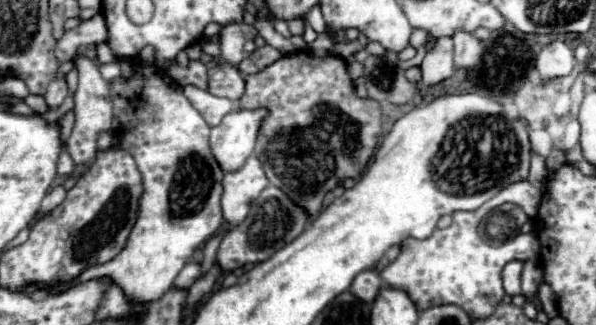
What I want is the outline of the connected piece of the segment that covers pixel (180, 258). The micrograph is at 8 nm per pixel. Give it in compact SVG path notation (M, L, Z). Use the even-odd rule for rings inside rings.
M138 67L130 81L114 79L110 91L122 133L120 147L134 157L144 177L144 195L126 249L106 265L88 267L78 281L110 275L132 303L158 301L192 253L220 229L224 173L210 153L208 123L186 101L182 87L158 67Z

